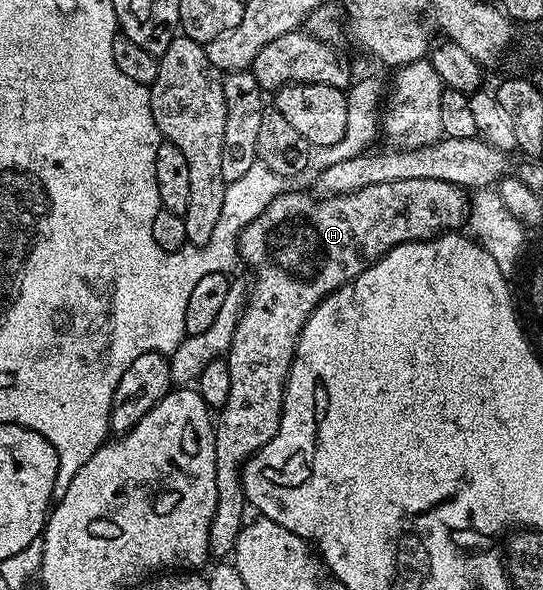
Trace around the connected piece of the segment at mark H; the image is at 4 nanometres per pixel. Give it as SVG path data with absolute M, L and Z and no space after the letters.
M397 180L393 183L373 184L372 187L338 197L323 196L318 200L310 193L307 195L307 192L295 193L299 194L278 194L269 208L265 208L265 212L239 234L239 257L251 265L255 283L250 283L247 304L225 355L229 368L229 400L225 400L225 408L218 411L215 422L217 508L209 528L209 548L215 556L230 555L234 551L237 536L245 525L242 508L235 506L235 497L238 499L241 494L243 463L262 446L269 444L273 436L277 436L283 415L283 391L287 388L291 361L295 358L295 345L299 333L315 311L316 304L328 298L346 282L352 282L358 274L365 272L365 268L369 268L379 258L384 258L393 248L406 242L426 242L438 234L462 231L469 222L468 191L445 180Z

